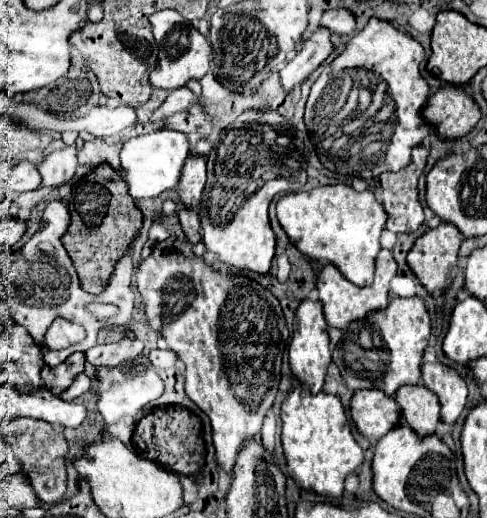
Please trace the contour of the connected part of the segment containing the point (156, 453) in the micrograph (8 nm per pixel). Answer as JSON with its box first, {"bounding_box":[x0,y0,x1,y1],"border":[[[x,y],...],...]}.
{"bounding_box":[135,406,205,476],"border":[[[161,406],[143,416],[137,426],[135,434],[145,440],[145,450],[141,452],[143,458],[161,464],[165,470],[173,470],[177,474],[191,476],[203,466],[205,456],[205,442],[201,436],[201,420],[183,406]]]}

